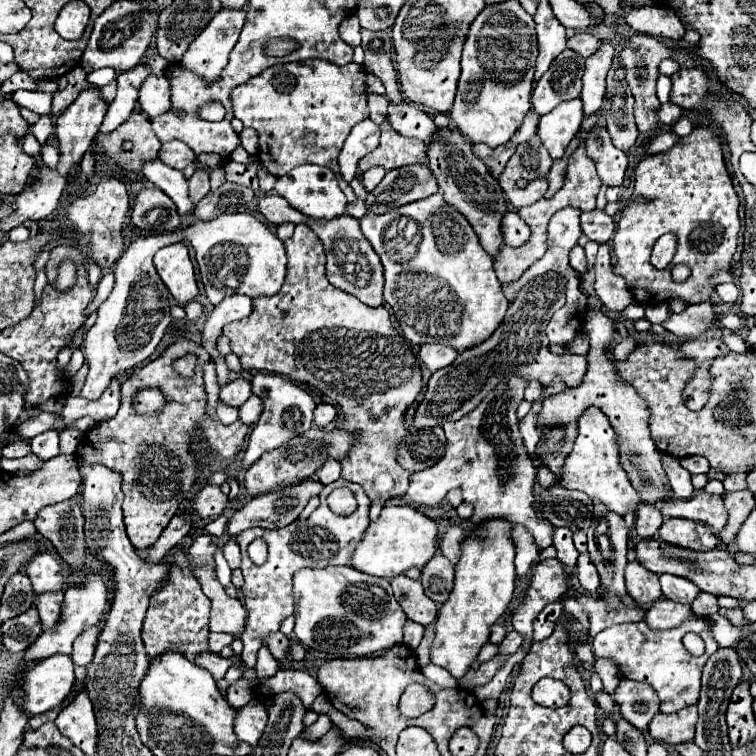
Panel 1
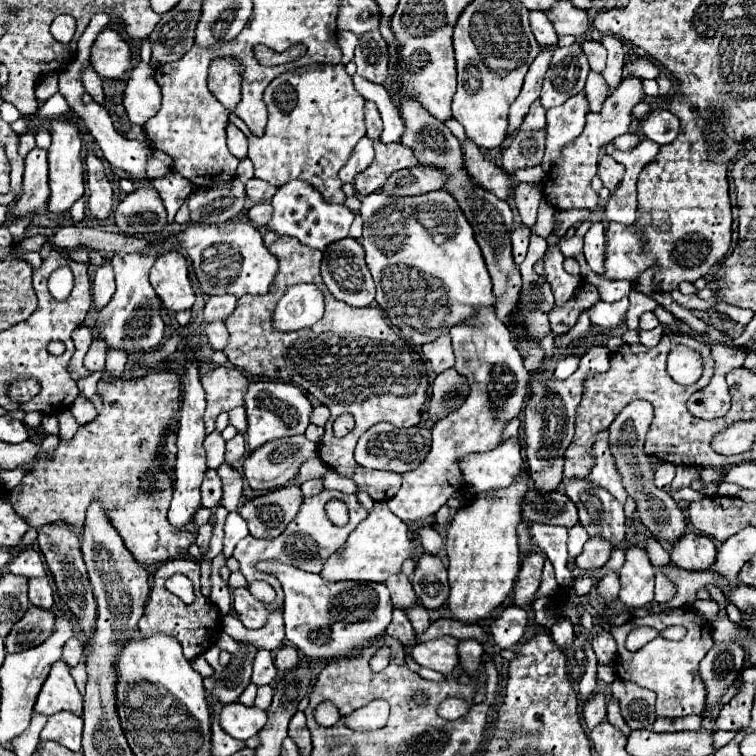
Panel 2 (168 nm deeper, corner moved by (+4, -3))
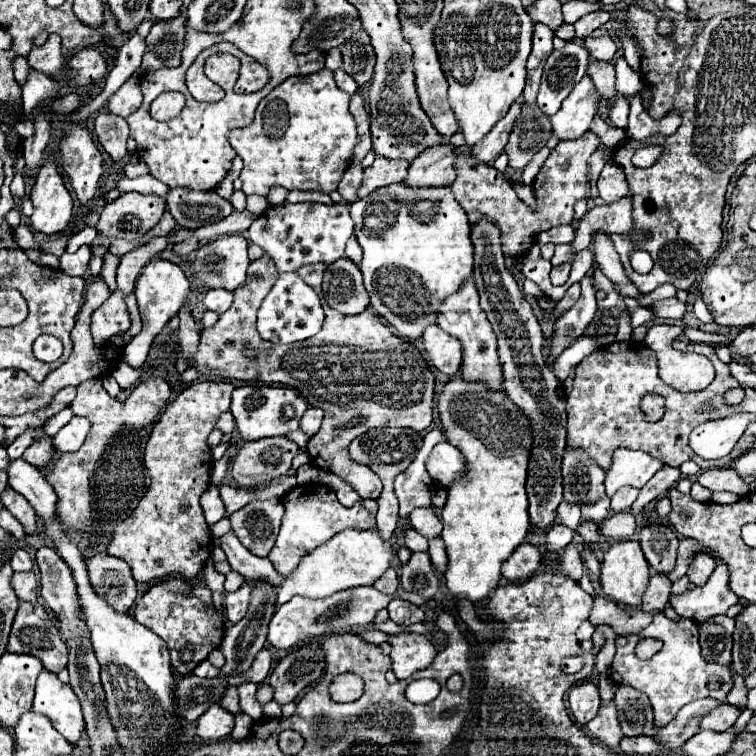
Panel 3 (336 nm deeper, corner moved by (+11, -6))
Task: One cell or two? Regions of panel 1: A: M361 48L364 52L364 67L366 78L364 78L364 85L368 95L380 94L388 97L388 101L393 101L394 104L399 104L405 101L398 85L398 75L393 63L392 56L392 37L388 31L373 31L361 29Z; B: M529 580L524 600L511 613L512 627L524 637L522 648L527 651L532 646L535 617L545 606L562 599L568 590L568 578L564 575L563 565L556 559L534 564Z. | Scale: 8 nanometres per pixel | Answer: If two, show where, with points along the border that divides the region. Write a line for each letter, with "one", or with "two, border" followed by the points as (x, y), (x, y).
A: two, border (366, 73), (373, 73), (379, 78), (386, 95)
B: one

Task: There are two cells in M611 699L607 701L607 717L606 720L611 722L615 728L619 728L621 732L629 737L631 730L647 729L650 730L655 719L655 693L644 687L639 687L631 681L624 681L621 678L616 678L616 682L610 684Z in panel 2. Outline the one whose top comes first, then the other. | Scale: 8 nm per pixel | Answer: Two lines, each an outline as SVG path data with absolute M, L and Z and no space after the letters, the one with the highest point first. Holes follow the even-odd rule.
M618 677L610 686L611 697L619 703L622 718L631 730L650 730L658 719L655 715L655 693Z
M612 698L607 701L607 717L606 720L611 722L611 725L615 728L619 728L621 732L626 735L626 738L629 737L631 733L631 728L625 723L625 720L622 718L619 703L615 698Z

